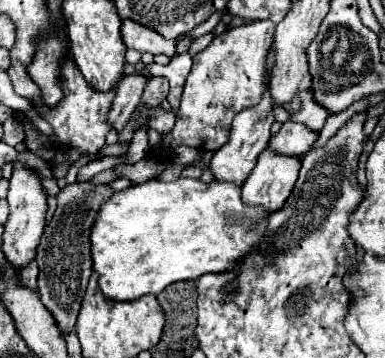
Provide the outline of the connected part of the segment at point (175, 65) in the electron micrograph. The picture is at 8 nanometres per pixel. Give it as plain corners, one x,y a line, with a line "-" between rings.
180,53
180,55
176,55
176,57
170,61
170,65
166,65
166,67
156,65
156,63
148,67
148,69
152,71
152,75
164,75
164,77
170,81
168,103
172,105
174,113
176,113
176,109
178,109
180,93
182,93
186,75
190,73
190,67
192,67
192,55
190,55
190,53

